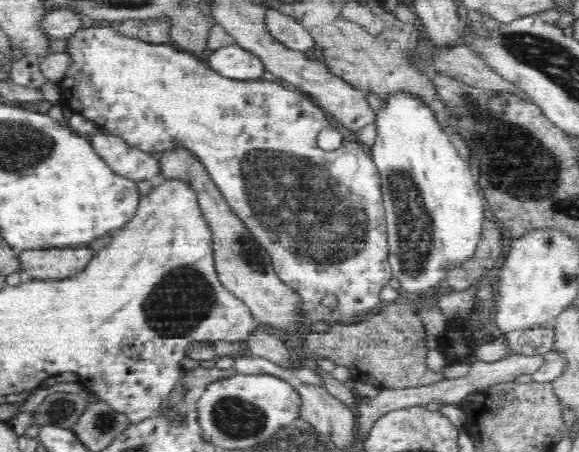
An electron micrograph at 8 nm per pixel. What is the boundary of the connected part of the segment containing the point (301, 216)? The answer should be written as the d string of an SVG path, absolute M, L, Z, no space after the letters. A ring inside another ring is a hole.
M105 24L100 27L89 27L76 31L65 39L68 42L65 53L71 58L71 61L70 66L67 66L63 79L58 84L61 98L64 100L61 105L71 108L74 113L81 114L84 118L91 120L94 124L97 124L101 131L119 136L131 146L139 147L140 150L156 154L178 148L188 149L188 152L196 156L197 160L205 166L211 180L217 184L223 199L226 200L233 213L244 222L247 230L256 238L258 245L262 246L270 256L272 267L274 267L276 274L279 275L279 279L291 286L296 294L299 294L300 298L303 299L304 311L310 322L325 321L327 324L334 324L339 321L358 319L382 304L380 290L384 286L389 286L388 282L390 282L393 274L388 261L389 240L388 236L386 236L387 223L379 170L373 158L370 158L364 152L359 142L343 139L340 148L330 151L322 150L318 146L316 142L318 134L330 125L328 117L324 115L322 109L319 109L307 95L288 90L288 88L284 88L284 86L276 82L261 78L244 80L226 78L224 75L212 70L206 62L200 62L197 57L194 57L193 53L178 51L170 43L147 43L140 39L130 38L120 34L118 30L112 31L110 26ZM278 236L286 236L286 242L280 242ZM330 294L334 294L338 302L338 306L333 309L322 305L322 300L326 296L330 296Z

